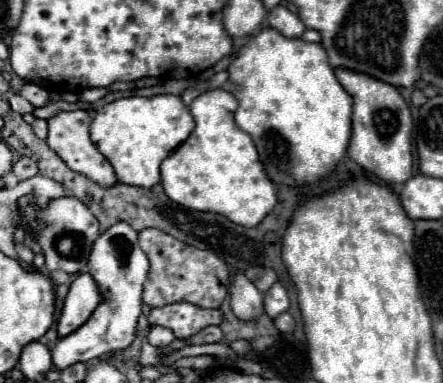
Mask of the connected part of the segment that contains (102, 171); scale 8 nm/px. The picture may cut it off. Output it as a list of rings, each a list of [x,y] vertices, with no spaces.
[[[85,110],[61,112],[61,114],[57,114],[57,116],[53,116],[49,120],[47,144],[73,172],[79,172],[79,174],[87,176],[89,180],[93,180],[99,186],[105,186],[105,188],[115,186],[117,184],[117,176],[115,176],[111,164],[107,162],[107,158],[91,142],[91,138],[89,138],[89,124],[91,124],[91,118],[89,118],[89,114]]]

